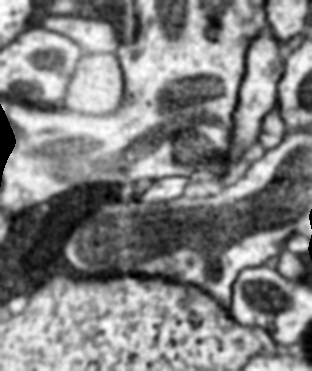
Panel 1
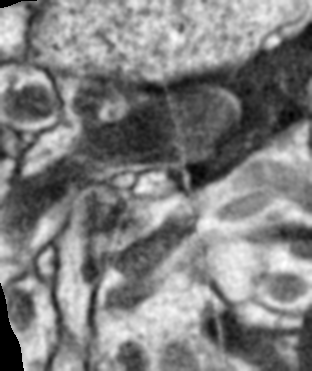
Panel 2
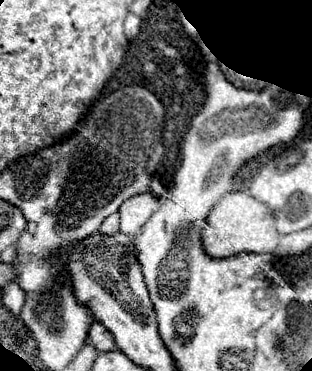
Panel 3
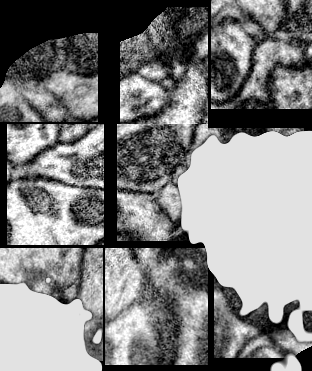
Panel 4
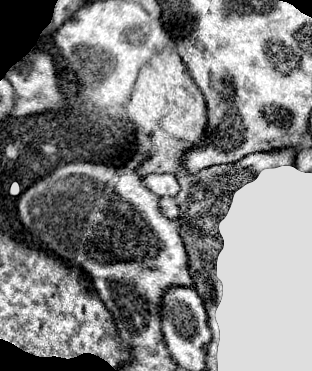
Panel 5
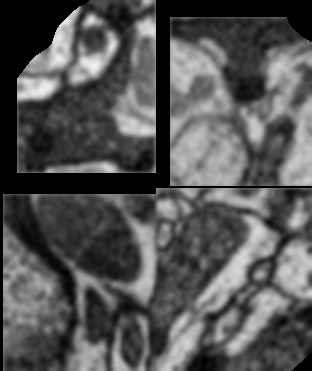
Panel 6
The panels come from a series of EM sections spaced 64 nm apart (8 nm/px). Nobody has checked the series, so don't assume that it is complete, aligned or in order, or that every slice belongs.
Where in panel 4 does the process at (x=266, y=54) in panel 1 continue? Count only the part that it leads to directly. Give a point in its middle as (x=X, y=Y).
(x=131, y=148)

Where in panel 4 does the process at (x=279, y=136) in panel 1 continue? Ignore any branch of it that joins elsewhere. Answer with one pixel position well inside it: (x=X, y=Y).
(x=73, y=130)

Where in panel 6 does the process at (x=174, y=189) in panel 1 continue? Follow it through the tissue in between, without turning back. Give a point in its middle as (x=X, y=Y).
(x=165, y=208)

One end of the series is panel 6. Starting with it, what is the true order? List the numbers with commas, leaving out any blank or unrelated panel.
6, 5, 4, 3, 2, 1

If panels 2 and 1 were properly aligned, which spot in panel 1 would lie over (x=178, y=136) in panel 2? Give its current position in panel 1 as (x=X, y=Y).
(x=123, y=230)

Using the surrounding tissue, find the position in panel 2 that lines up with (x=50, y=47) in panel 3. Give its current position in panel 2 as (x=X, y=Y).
(x=196, y=5)

